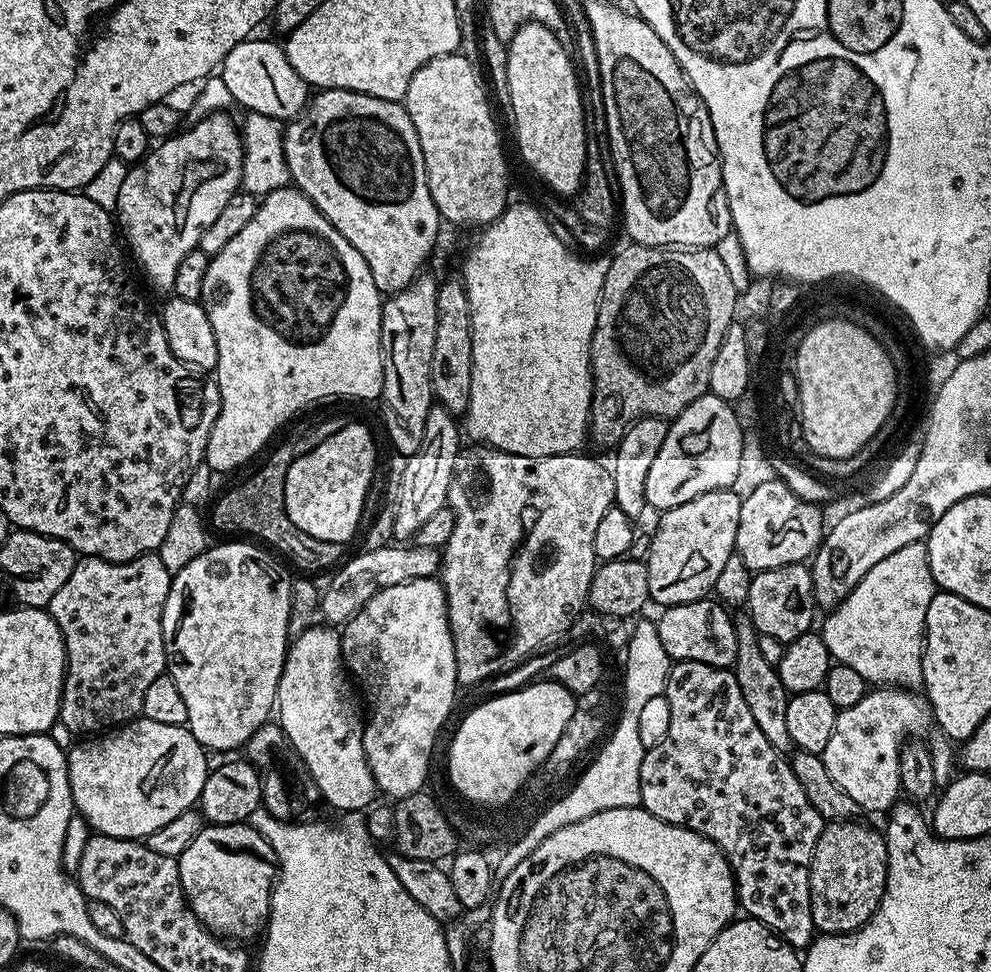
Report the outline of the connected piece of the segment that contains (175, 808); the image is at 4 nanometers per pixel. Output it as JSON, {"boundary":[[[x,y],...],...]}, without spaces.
{"boundary":[[[137,718],[85,740],[88,740],[85,744],[73,743],[66,752],[68,777],[75,811],[87,820],[89,829],[99,835],[123,840],[147,838],[158,830],[158,826],[166,826],[166,822],[178,818],[178,814],[199,801],[209,772],[203,757],[204,747],[192,737],[187,727],[166,726],[162,722]]]}

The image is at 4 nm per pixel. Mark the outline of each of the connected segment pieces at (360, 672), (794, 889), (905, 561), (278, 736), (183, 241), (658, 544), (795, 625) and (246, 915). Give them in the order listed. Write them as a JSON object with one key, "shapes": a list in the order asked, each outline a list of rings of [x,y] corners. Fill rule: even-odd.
{"shapes":[[[[427,576],[414,582],[390,586],[374,594],[374,598],[370,598],[370,602],[366,602],[366,606],[343,625],[340,653],[366,701],[367,711],[368,708],[372,711],[367,713],[364,725],[364,753],[374,774],[377,789],[391,798],[421,791],[427,785],[424,783],[428,780],[428,767],[432,764],[432,747],[436,744],[436,735],[456,704],[458,689],[454,642],[448,621],[444,585],[439,579]]],[[[675,661],[668,669],[668,680],[664,683],[663,699],[668,700],[668,729],[665,730],[660,744],[654,745],[653,748],[651,745],[642,758],[639,807],[645,808],[647,812],[654,814],[654,818],[658,818],[662,822],[673,824],[679,828],[689,828],[717,844],[727,858],[728,865],[732,868],[732,875],[736,877],[736,898],[743,915],[762,922],[792,948],[807,949],[817,935],[810,910],[810,866],[814,858],[814,846],[818,842],[826,822],[820,817],[818,810],[814,810],[814,806],[810,806],[810,798],[806,798],[806,793],[802,791],[798,778],[794,778],[791,763],[785,759],[781,752],[774,750],[774,746],[770,746],[770,742],[766,742],[766,734],[762,734],[762,729],[754,723],[754,717],[746,707],[746,698],[742,698],[742,690],[738,690],[735,671],[715,668],[706,662]]],[[[923,540],[910,546],[902,546],[902,550],[894,550],[890,558],[882,558],[874,570],[854,586],[854,590],[839,604],[831,609],[824,620],[822,635],[828,653],[837,664],[851,666],[862,678],[874,686],[899,686],[914,690],[923,685],[922,662],[924,661],[924,627],[926,626],[926,610],[930,610],[930,602],[937,594],[936,583],[930,574],[930,558],[928,545]]],[[[269,722],[256,731],[247,742],[246,759],[260,771],[262,782],[262,807],[279,820],[299,821],[312,807],[321,803],[322,797],[310,770],[299,754],[292,749],[288,736],[279,723]]],[[[217,110],[205,115],[193,128],[185,127],[175,134],[161,139],[160,144],[151,149],[143,160],[136,161],[128,168],[126,178],[116,195],[114,205],[119,227],[128,235],[128,244],[136,255],[142,271],[148,280],[160,292],[168,294],[174,286],[174,274],[178,274],[178,262],[186,254],[197,251],[200,239],[206,230],[226,210],[226,202],[242,184],[242,166],[244,165],[244,137],[241,129],[228,117],[229,113]]],[[[719,488],[659,517],[660,529],[652,536],[648,565],[648,599],[654,605],[671,606],[703,600],[715,589],[726,558],[734,555],[738,534],[741,493]]],[[[807,563],[787,564],[755,573],[750,582],[746,615],[757,632],[770,634],[770,638],[778,638],[785,645],[794,638],[813,631],[812,619],[818,615],[818,609],[811,567]]],[[[251,823],[206,826],[198,834],[198,838],[194,838],[190,846],[186,846],[186,850],[178,858],[178,863],[182,890],[188,906],[213,936],[227,938],[232,942],[244,942],[240,940],[252,940],[265,931],[278,865],[276,851],[266,842],[266,838],[262,838],[262,834],[258,834],[258,830],[252,828]]]]}

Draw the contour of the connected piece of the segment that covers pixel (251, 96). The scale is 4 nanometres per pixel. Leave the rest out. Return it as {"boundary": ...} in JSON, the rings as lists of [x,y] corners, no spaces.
{"boundary":[[[249,38],[236,44],[226,54],[218,69],[218,80],[226,86],[229,97],[248,112],[257,112],[281,122],[291,122],[305,111],[310,100],[310,85],[290,66],[283,47],[272,40]]]}

